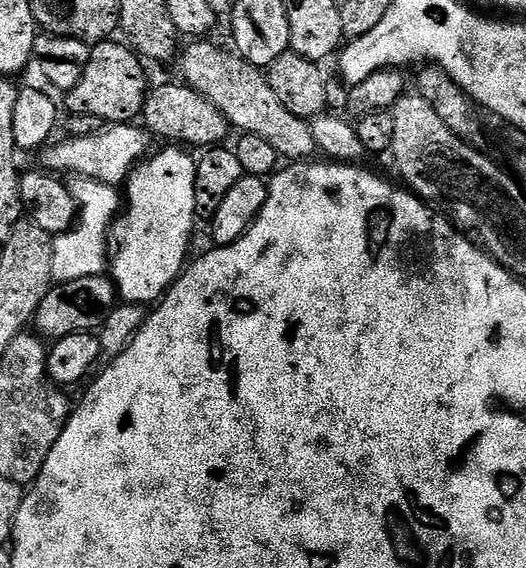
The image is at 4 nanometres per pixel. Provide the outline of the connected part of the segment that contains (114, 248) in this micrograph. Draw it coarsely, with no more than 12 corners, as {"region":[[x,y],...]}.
{"region":[[150,153],[123,186],[107,266],[156,303],[190,257],[197,163]]}

